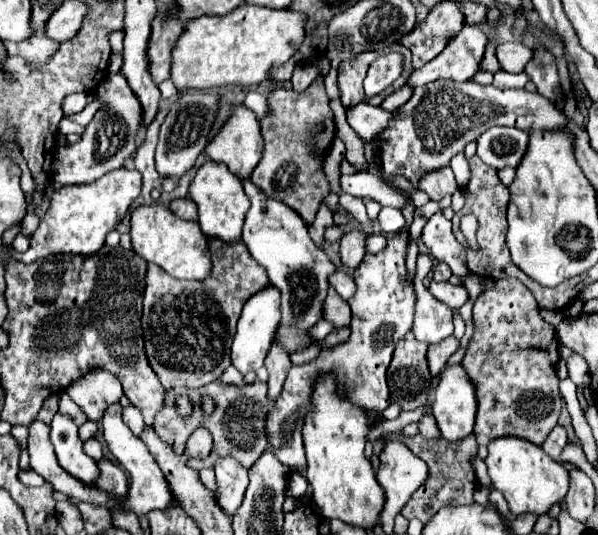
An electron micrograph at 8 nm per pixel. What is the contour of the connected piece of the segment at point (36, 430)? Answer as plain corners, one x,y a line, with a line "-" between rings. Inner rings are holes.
35,420
29,424
29,458
31,458
31,468
41,474
49,484
53,484
55,490
75,498
77,502
89,500
91,504
113,504
109,496
97,486
85,486
80,480
73,480
57,462
57,456
53,452
53,444
49,440
49,426

